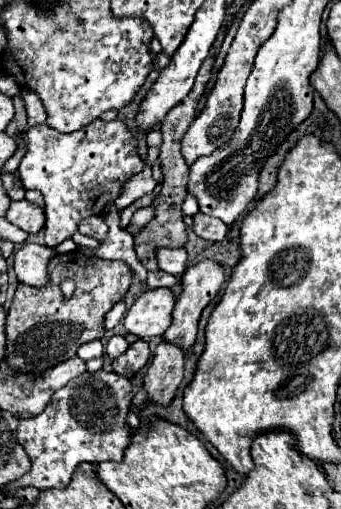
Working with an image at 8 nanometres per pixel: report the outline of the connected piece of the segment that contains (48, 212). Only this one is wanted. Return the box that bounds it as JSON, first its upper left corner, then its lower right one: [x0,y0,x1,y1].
[19,120,143,248]

